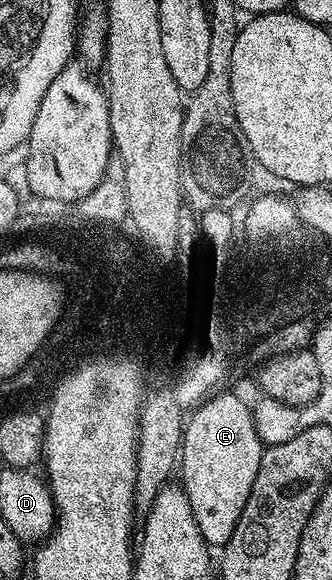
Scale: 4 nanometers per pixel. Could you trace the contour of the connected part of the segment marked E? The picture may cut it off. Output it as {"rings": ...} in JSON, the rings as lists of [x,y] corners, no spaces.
{"rings":[[[219,392],[191,410],[183,428],[182,449],[177,463],[178,469],[183,469],[181,485],[189,496],[193,516],[197,520],[197,526],[201,528],[201,536],[211,548],[223,548],[233,536],[242,509],[249,499],[250,489],[253,488],[254,477],[257,476],[258,465],[265,449],[255,427],[252,407],[246,406],[237,395],[227,393]]]}

